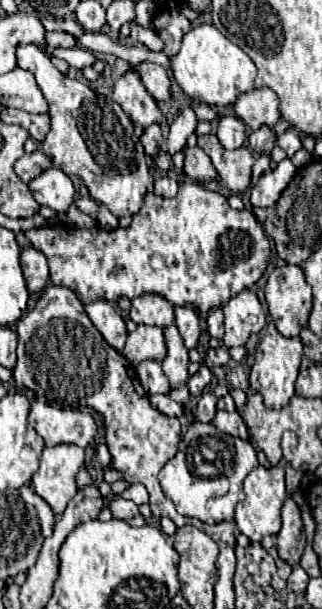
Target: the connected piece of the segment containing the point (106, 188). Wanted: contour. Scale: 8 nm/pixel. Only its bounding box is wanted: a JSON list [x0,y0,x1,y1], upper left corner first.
[16,45,150,215]

